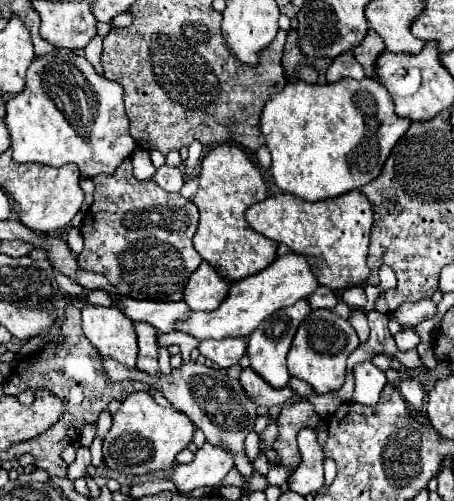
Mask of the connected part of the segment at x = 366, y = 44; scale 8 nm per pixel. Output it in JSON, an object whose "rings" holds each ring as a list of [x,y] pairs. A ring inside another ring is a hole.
{"rings":[[[372,29],[368,31],[366,39],[354,49],[354,57],[360,61],[360,65],[364,67],[366,71],[366,77],[376,77],[376,71],[374,71],[374,61],[378,59],[378,53],[384,51],[384,41],[380,39],[380,35],[376,35]]]}

